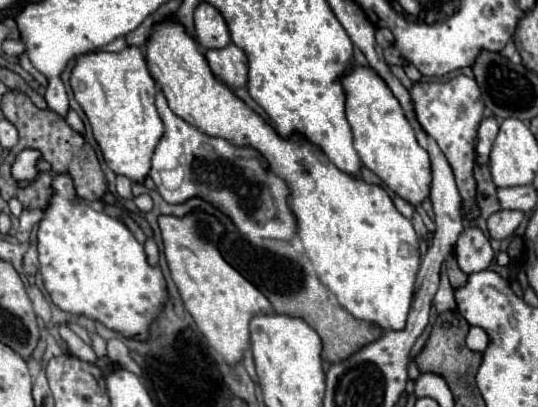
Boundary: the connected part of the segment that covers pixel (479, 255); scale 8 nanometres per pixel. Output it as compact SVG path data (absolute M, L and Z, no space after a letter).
M469 227L465 233L459 235L455 243L455 257L459 267L469 275L483 271L491 265L495 253L491 249L489 239L481 233L479 227Z

